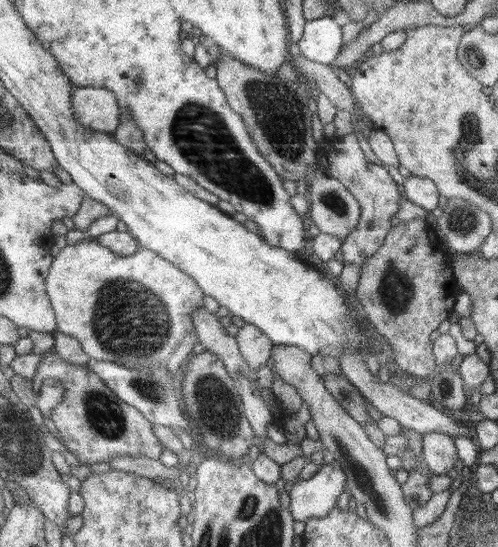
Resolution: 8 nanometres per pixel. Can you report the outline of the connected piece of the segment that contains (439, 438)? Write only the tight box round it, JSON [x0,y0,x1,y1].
[422,432,459,475]

